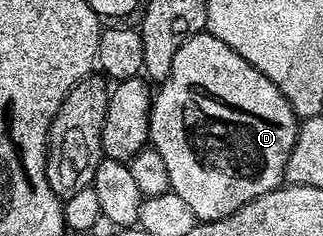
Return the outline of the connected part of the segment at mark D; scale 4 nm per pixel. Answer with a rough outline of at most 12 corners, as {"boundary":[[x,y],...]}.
{"boundary":[[189,37],[149,143],[196,220],[284,182],[300,120],[225,41]]}

